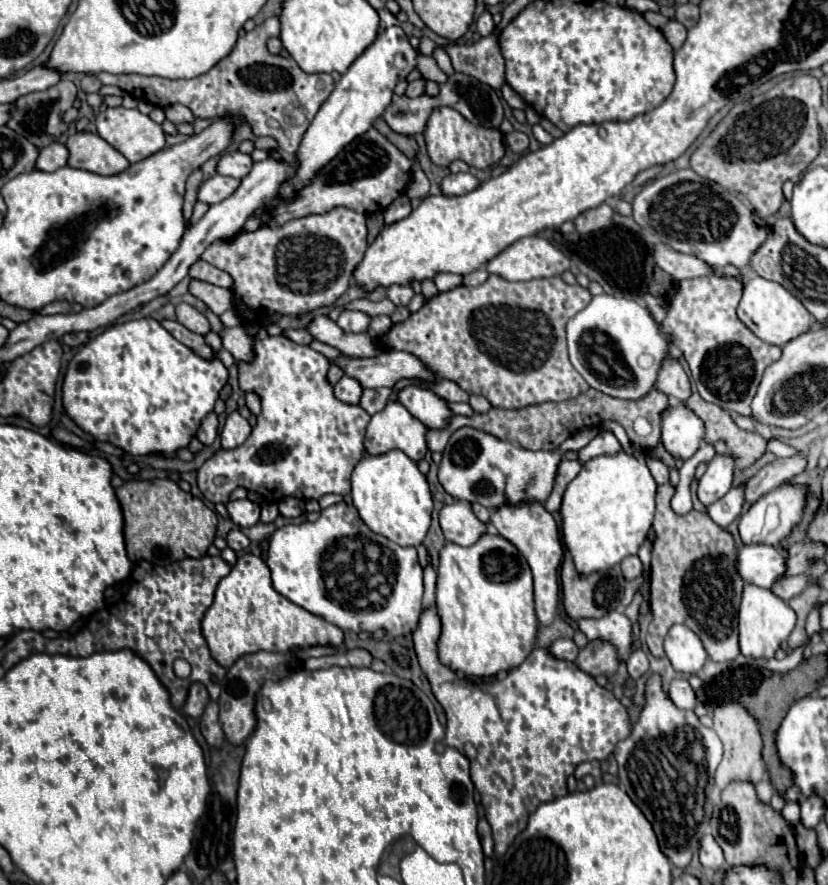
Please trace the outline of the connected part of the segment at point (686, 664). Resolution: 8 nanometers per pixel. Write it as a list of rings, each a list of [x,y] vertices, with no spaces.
[[[672,625],[664,639],[664,651],[674,671],[686,675],[698,673],[708,659],[700,639],[686,625]]]

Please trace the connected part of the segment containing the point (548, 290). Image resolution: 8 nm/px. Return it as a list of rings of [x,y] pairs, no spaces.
[[[490,275],[476,287],[454,287],[428,299],[416,313],[402,323],[394,323],[378,341],[390,351],[406,351],[418,357],[428,371],[458,383],[470,395],[486,397],[492,407],[522,409],[546,401],[566,401],[584,391],[588,383],[572,367],[566,349],[566,323],[590,303],[592,295],[580,285],[568,285],[556,279],[530,279],[528,283],[512,283],[498,275]]]

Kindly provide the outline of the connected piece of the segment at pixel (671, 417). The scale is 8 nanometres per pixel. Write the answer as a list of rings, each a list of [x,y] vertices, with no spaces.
[[[668,405],[662,415],[662,443],[672,457],[688,459],[704,439],[702,419],[686,405]]]

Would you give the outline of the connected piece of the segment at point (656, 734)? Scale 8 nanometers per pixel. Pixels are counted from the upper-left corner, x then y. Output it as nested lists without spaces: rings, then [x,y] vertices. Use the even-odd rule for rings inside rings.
[[[650,675],[646,685],[646,703],[640,713],[640,719],[636,721],[632,735],[616,745],[614,757],[618,763],[620,785],[636,803],[636,807],[640,807],[644,817],[652,823],[660,851],[670,859],[672,865],[684,869],[690,863],[692,855],[698,851],[702,835],[706,833],[706,829],[710,829],[714,771],[722,759],[720,737],[712,729],[704,727],[692,711],[678,709],[662,691],[660,677]]]

